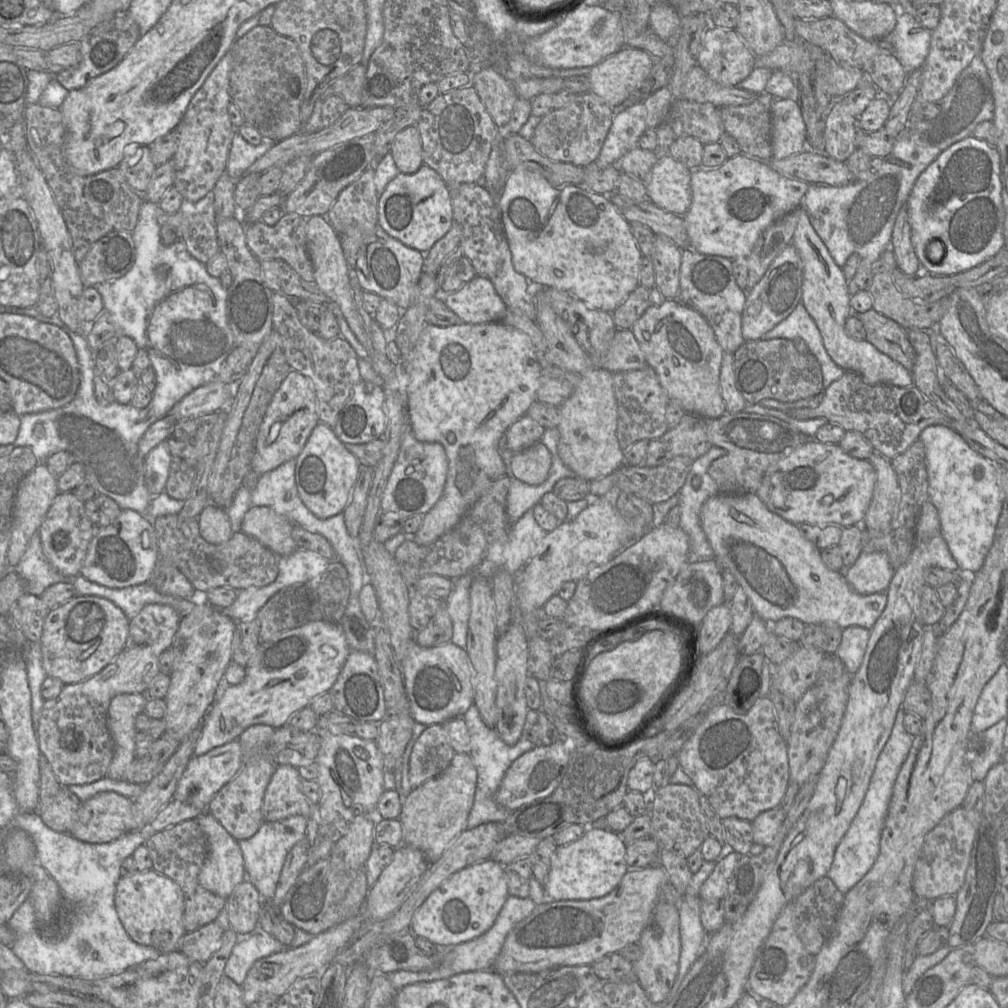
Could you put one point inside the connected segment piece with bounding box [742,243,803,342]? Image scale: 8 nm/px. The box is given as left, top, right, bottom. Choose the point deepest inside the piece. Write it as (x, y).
(779, 291)

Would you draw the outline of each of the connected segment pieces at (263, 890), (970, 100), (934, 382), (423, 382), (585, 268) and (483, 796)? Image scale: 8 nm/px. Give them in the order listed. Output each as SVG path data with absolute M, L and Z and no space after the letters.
M290 816L280 821L264 821L254 836L238 841L247 879L255 886L263 902L271 903L286 857L292 847L306 838L307 818Z
M978 54L976 55L973 60L971 61L971 63L965 68L962 70L962 72L958 75L955 83L953 84L952 88L950 89L950 91L939 101L939 102L936 102L936 103L939 103L940 105L940 113L938 114L937 117L935 117L934 119L931 119L931 120L922 120L922 121L919 121L919 122L909 122L909 117L908 117L908 122L907 122L907 126L905 127L904 131L895 139L895 142L894 142L894 146L893 146L893 149L891 151L891 153L885 157L883 159L883 164L881 166L881 168L874 174L870 175L870 177L866 180L854 180L848 184L845 184L845 185L842 185L842 186L829 186L829 185L816 185L816 184L810 184L809 185L809 188L806 192L806 194L804 195L803 199L802 199L802 203L801 205L803 206L803 208L806 210L807 212L807 215L808 215L808 218L809 218L809 221L810 221L810 224L812 225L813 229L815 230L815 232L817 233L817 235L820 237L820 239L822 240L822 242L824 243L824 245L826 246L826 248L828 249L831 257L833 258L833 260L835 261L835 263L840 267L842 268L845 263L846 263L846 260L848 259L848 257L851 255L851 254L858 254L862 260L866 260L868 261L869 263L871 264L875 264L881 257L882 253L890 247L890 244L891 244L891 239L892 239L892 232L893 232L893 228L894 228L894 224L895 224L895 221L896 221L896 218L897 218L897 215L899 213L899 210L901 209L901 207L903 205L905 205L905 203L907 203L908 201L908 198L909 198L909 195L911 193L911 190L917 180L917 178L920 176L920 174L938 157L938 155L943 152L944 150L946 150L948 147L950 147L951 145L953 145L954 143L968 137L968 136L971 136L972 135L972 132L973 130L975 129L975 127L983 122L983 121L992 121L993 120L993 117L994 117L994 100L993 100L993 95L992 95L992 89L991 89L991 80L990 80L990 77L989 77L989 74L987 72L987 69L986 69L986 66L985 64L983 63L982 61L982 58L981 58L981 55Z
M908 330L908 339L916 359L913 370L913 385L934 404L940 412L955 421L968 421L954 403L945 395L937 378L939 369L936 356L931 346L930 336L925 330Z
M490 322L484 324L461 323L447 327L439 327L428 323L425 326L412 353L412 361L408 363L406 368L406 373L408 374L407 420L410 423L414 437L418 441L428 443L438 442L443 445L448 459L448 473L445 487L440 499L424 515L421 527L413 535L413 539L417 544L431 544L444 533L456 527L483 492L495 480L506 475L506 466L500 454L500 440L505 435L507 429L518 419L524 416L530 406L537 400L536 393L540 386L541 369L542 367L537 359L535 347L530 337L524 332L521 332L502 322Z
M513 169L497 200L514 269L535 287L567 291L588 306L613 312L640 284L642 254L630 223L608 195L576 185L555 187L528 169Z
M473 703L464 713L463 719L466 723L470 736L469 755L477 770L477 782L474 795L474 802L468 814L466 829L473 829L481 824L488 822L503 822L513 811L499 806L495 802L495 793L497 792L503 776L509 766L523 753L533 749L534 743L527 739L529 729L538 721L538 710L527 710L526 720L520 739L516 744L510 746L506 744L497 734L494 728L484 724L481 719L477 706Z

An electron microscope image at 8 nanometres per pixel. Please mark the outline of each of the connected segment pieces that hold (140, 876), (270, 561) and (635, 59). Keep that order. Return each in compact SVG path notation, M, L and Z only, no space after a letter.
M154 870L136 871L129 877L120 877L114 904L123 928L134 942L151 946L160 954L178 951L179 940L186 933L183 925L184 896L173 880Z
M167 514L153 520L157 535L159 565L178 568L191 582L196 594L206 594L209 589L228 586L236 590L250 586L263 587L278 576L277 555L257 539L242 531L234 532L223 544L211 544L200 534L198 517L182 519L178 514Z
M624 46L590 68L590 92L615 110L641 86L655 60L646 51Z

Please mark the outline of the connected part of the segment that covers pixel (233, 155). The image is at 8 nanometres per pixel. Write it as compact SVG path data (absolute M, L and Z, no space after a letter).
M235 132L233 135L226 171L228 175L234 179L239 180L244 176L249 167L266 152L268 152L274 143L280 141L265 140L259 145L252 145L248 143L240 133Z

